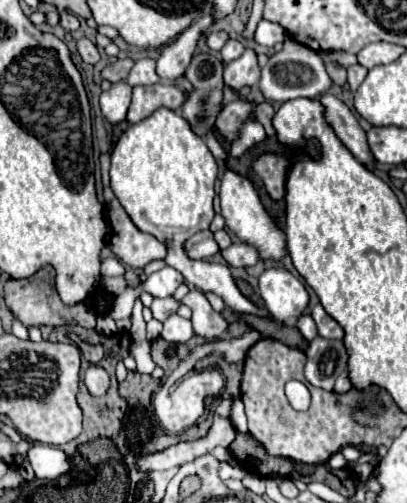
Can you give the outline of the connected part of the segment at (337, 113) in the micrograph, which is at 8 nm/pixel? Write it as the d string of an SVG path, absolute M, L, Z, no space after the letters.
M324 93L324 97L318 97L320 105L324 105L324 119L340 139L340 143L368 169L372 169L372 153L366 143L366 133L360 129L356 117L350 113L350 109L336 99L330 93Z

